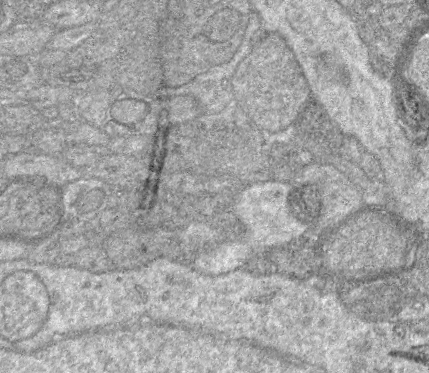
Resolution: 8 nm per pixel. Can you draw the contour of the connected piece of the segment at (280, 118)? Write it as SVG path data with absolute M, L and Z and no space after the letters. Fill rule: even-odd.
M270 34L238 65L232 78L235 103L263 132L291 130L303 106L311 98L307 80L285 40Z

